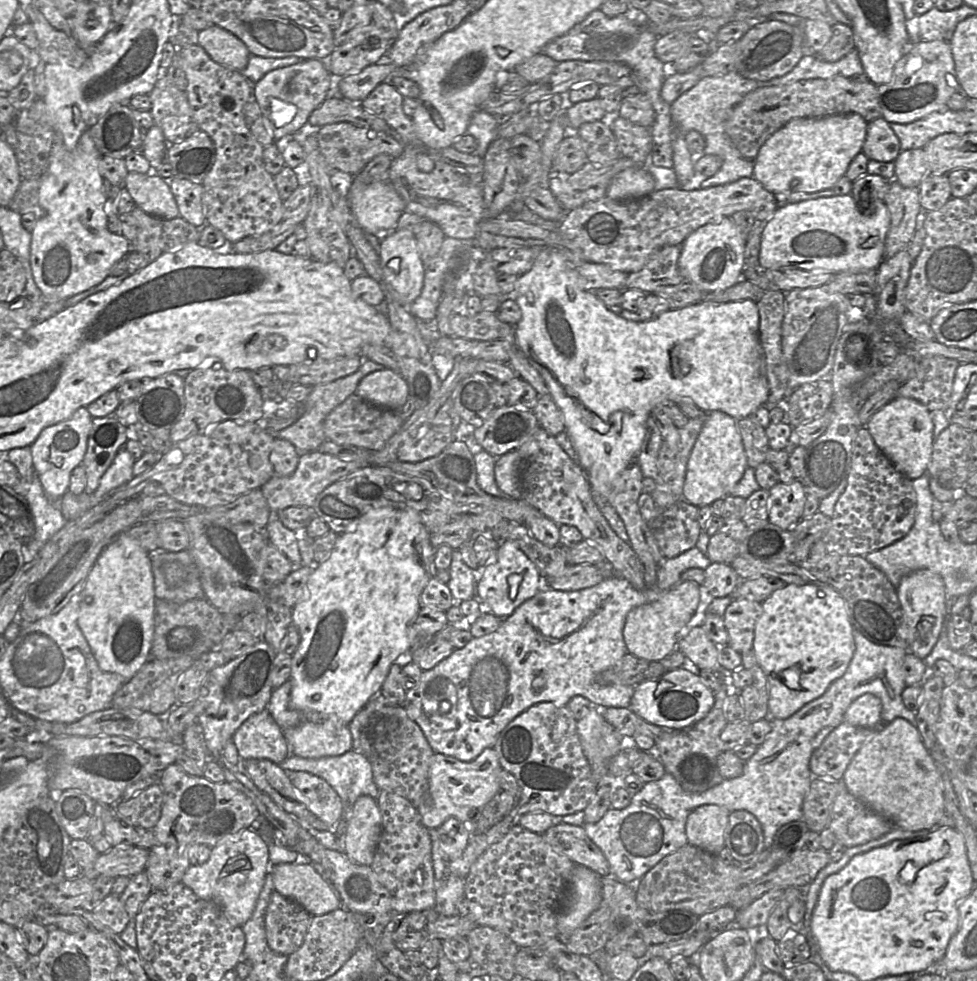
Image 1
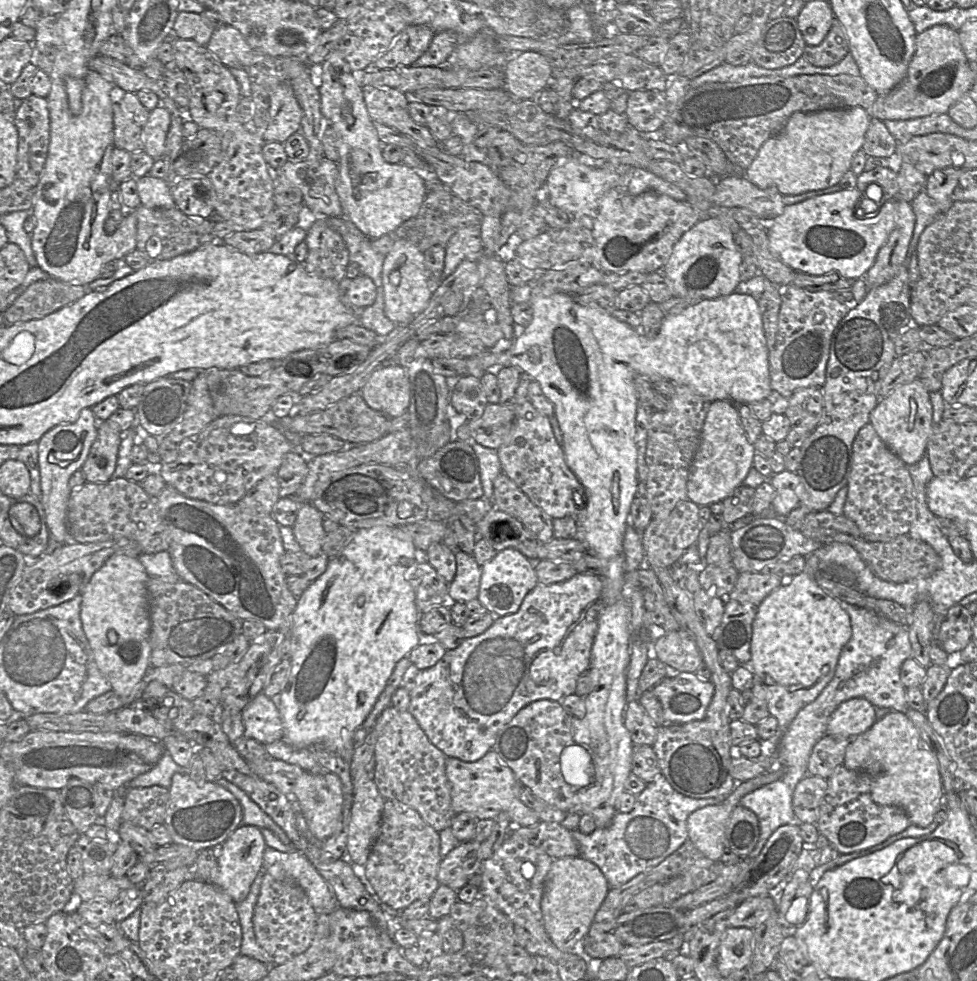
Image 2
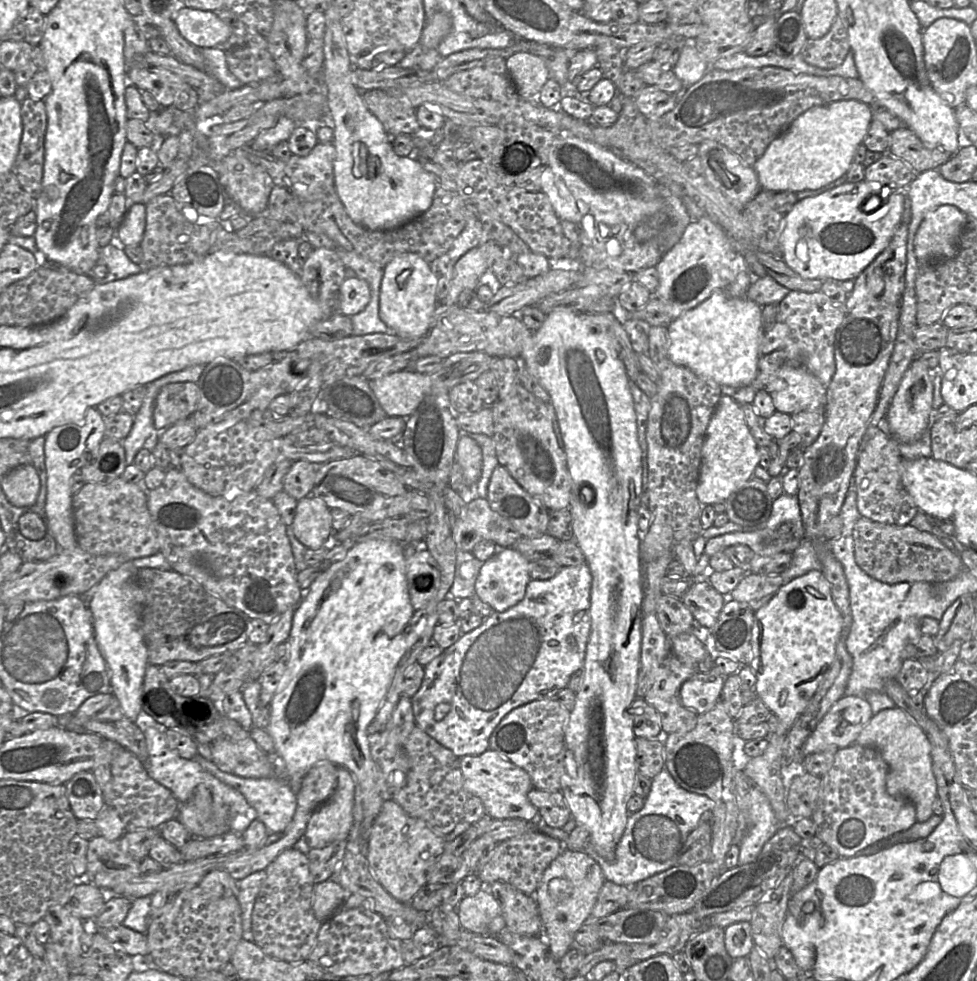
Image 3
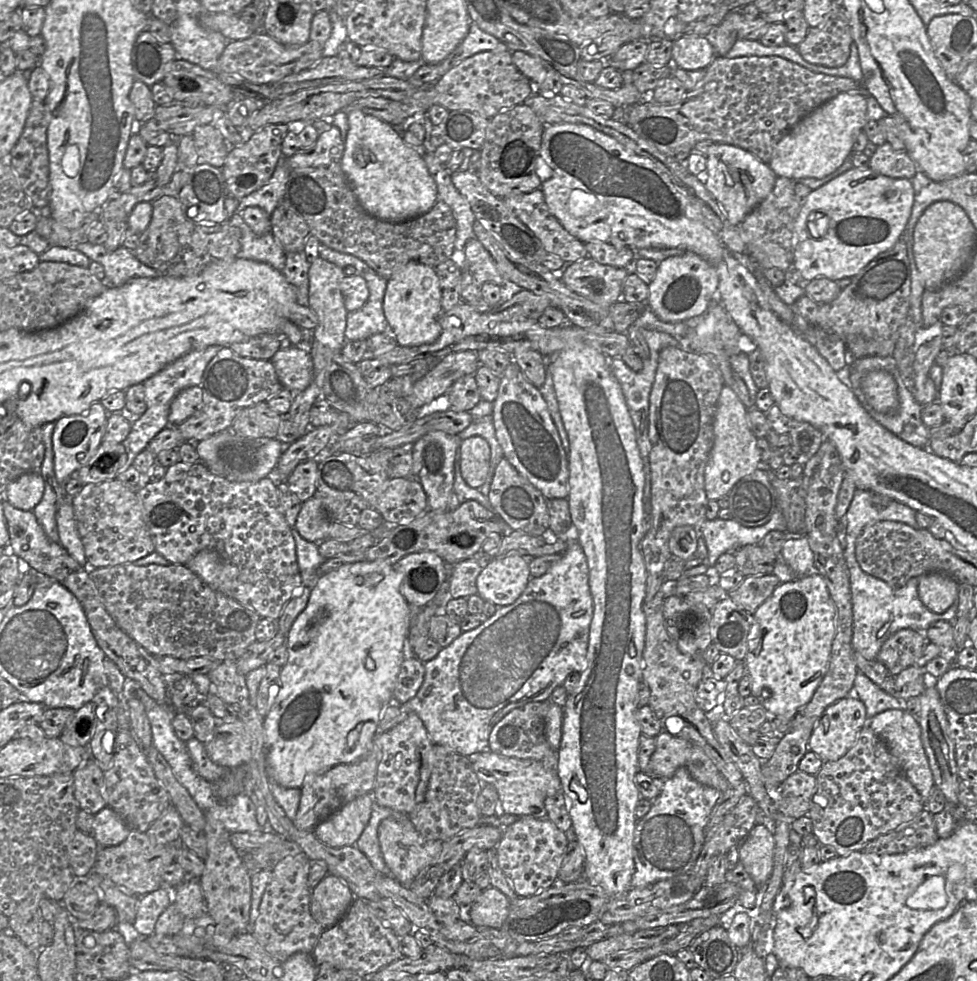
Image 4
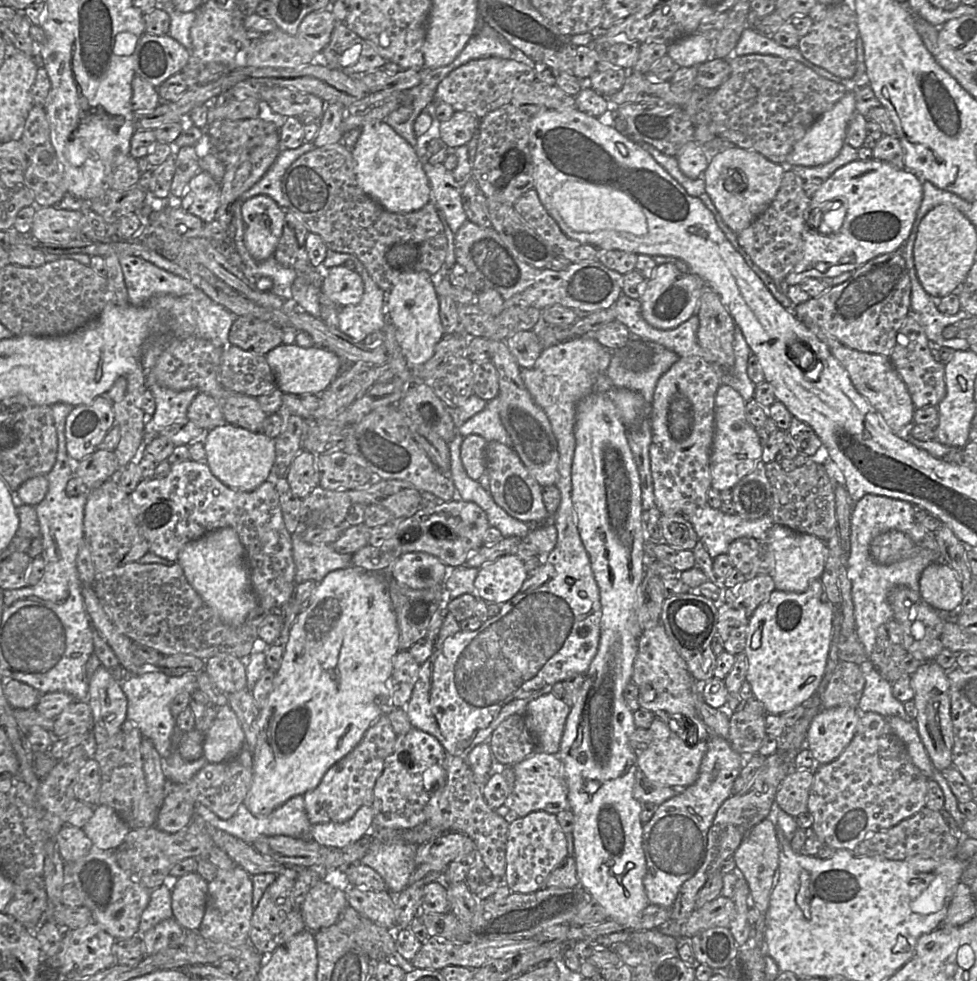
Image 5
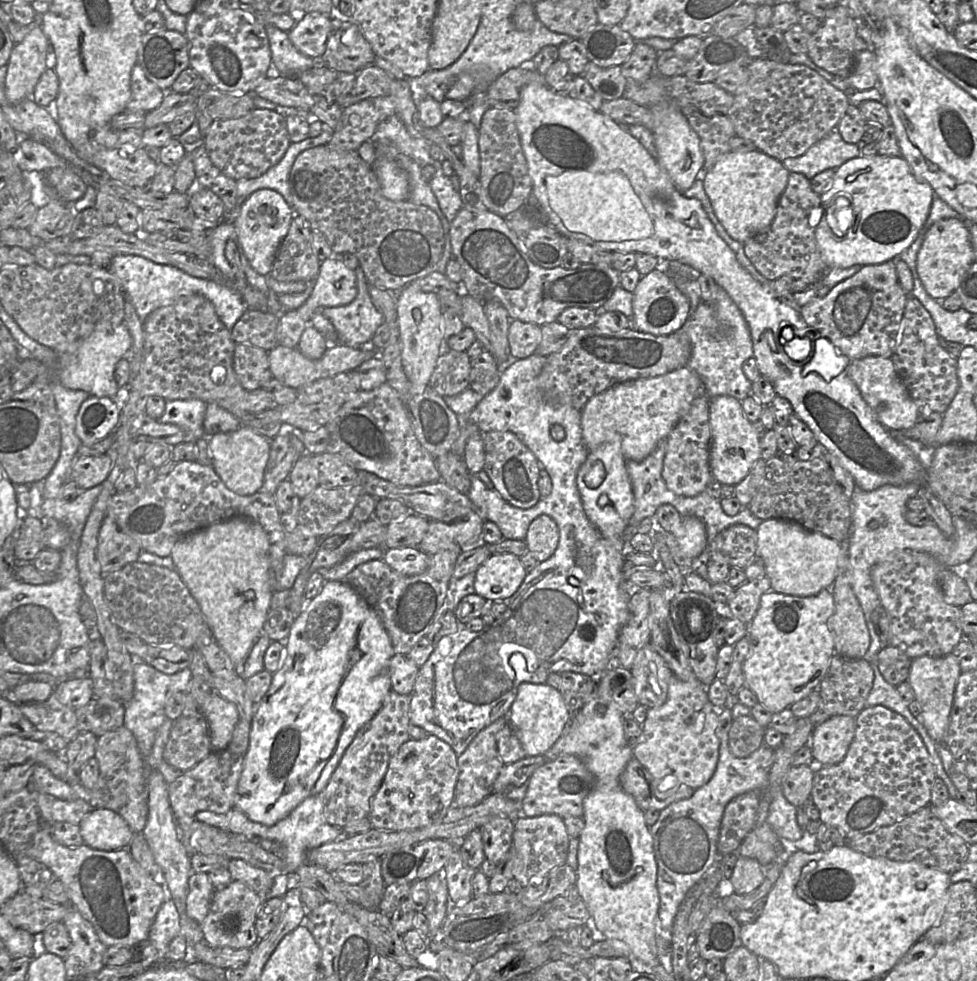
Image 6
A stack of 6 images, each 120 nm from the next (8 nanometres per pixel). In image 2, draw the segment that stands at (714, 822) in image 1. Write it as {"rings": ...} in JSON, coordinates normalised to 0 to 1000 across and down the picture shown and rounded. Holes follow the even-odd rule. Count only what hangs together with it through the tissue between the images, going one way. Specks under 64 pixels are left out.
{"rings":[[[794,774],[789,782],[774,793],[762,797],[755,797],[749,808],[738,819],[726,821],[708,828],[703,835],[704,855],[724,875],[731,879],[737,879],[737,874],[743,863],[743,843],[745,835],[757,814],[764,809],[794,795],[803,789],[803,782]]]}

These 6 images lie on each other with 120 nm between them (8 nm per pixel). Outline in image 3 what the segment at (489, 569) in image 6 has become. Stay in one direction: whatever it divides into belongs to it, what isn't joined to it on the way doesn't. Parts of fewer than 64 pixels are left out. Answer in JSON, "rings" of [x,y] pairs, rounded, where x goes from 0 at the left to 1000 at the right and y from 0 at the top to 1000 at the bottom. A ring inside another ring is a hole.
{"rings":[[[514,559],[494,573],[486,608],[515,624],[535,611],[542,591],[542,572],[526,559]]]}

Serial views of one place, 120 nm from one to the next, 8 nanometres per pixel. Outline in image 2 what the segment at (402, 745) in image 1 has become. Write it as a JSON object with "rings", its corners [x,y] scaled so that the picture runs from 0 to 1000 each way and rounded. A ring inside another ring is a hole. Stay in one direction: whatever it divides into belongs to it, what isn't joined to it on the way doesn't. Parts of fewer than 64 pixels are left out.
{"rings":[[[398,720],[386,731],[383,743],[385,757],[382,795],[389,809],[394,814],[405,815],[422,823],[447,848],[460,844],[467,830],[463,824],[462,799],[455,785],[458,771],[440,756],[425,731],[417,724],[410,725]]]}

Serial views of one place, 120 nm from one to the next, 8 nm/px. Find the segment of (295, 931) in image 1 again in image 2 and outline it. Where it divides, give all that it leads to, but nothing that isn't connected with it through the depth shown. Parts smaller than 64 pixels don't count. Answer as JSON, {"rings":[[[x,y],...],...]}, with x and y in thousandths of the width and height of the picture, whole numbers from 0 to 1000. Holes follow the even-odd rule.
{"rings":[[[271,890],[259,934],[262,958],[272,969],[276,983],[286,984],[313,969],[319,961],[324,930],[310,905],[299,896],[281,896]]]}

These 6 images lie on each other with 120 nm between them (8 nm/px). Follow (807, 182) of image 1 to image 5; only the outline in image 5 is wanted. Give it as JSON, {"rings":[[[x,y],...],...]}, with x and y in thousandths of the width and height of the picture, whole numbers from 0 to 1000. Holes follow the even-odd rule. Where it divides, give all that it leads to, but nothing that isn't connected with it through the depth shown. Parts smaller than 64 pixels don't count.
{"rings":[[[868,93],[814,146],[801,167],[830,170],[853,163],[865,146],[867,128],[875,113],[874,94]]]}

